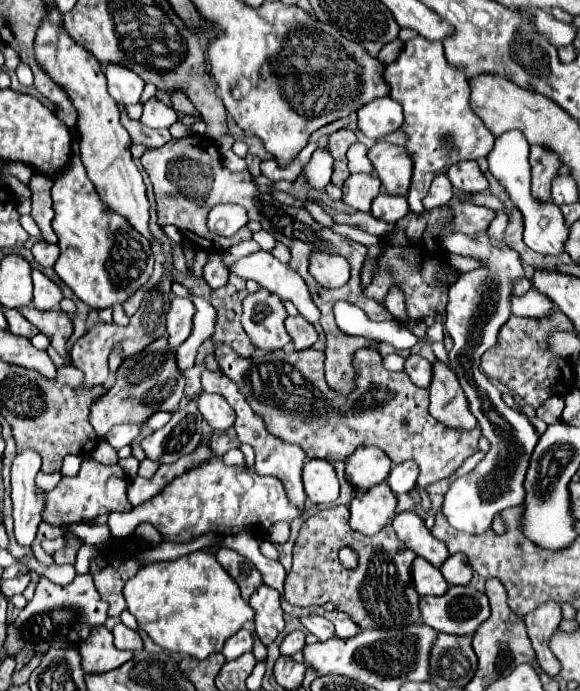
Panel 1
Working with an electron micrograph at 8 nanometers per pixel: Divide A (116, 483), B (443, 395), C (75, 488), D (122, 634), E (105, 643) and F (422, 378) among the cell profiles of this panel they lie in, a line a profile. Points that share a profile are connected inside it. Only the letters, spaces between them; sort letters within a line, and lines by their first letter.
A C
B
D
E
F

